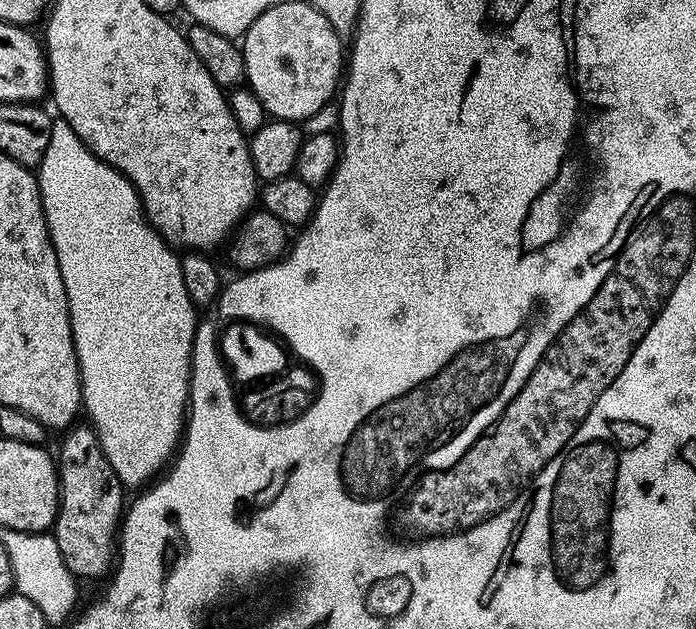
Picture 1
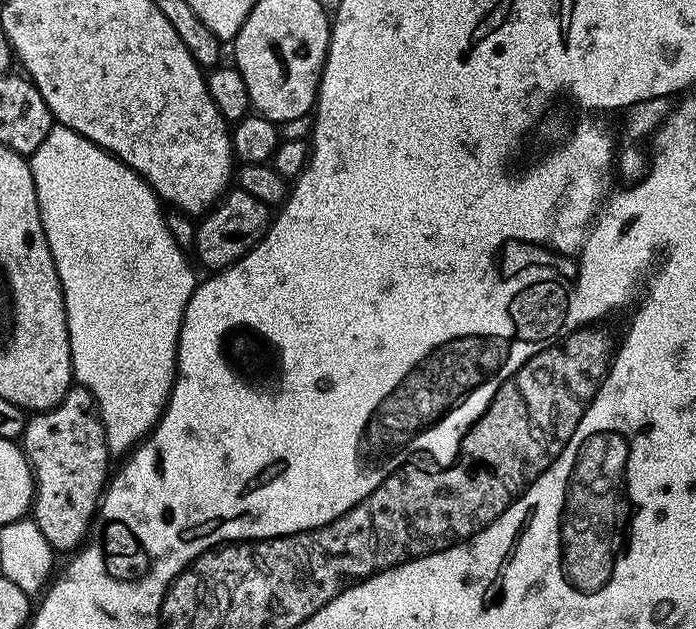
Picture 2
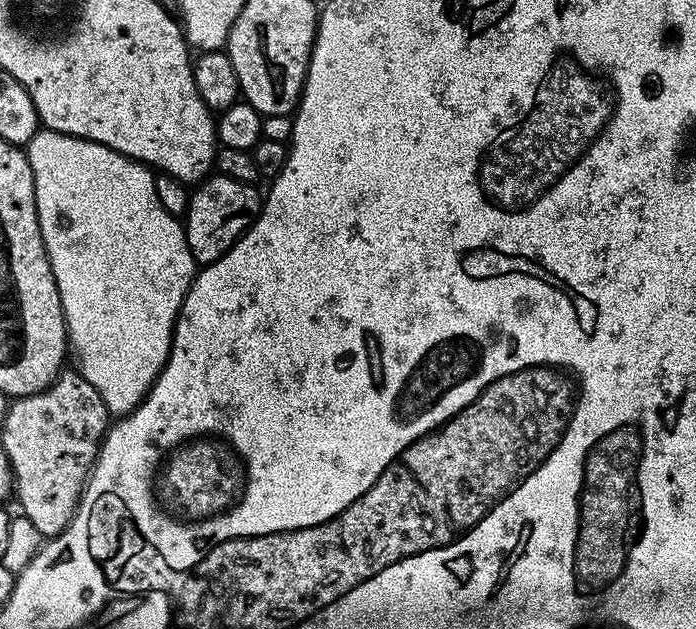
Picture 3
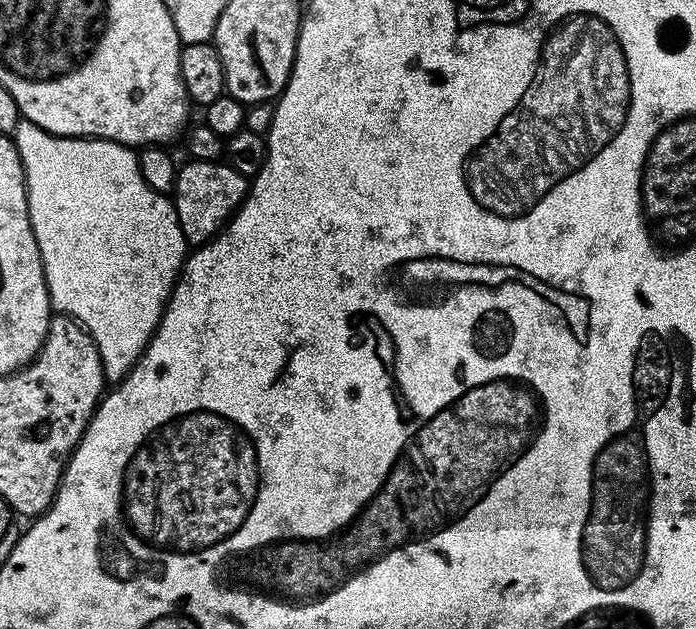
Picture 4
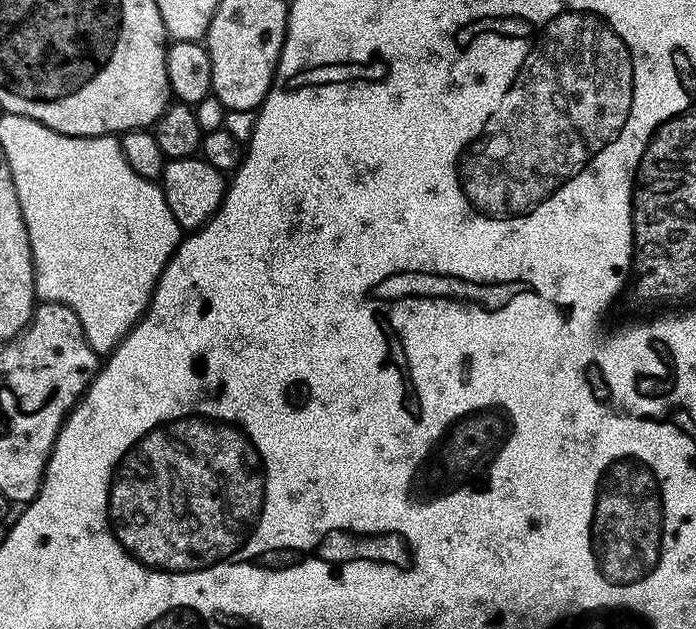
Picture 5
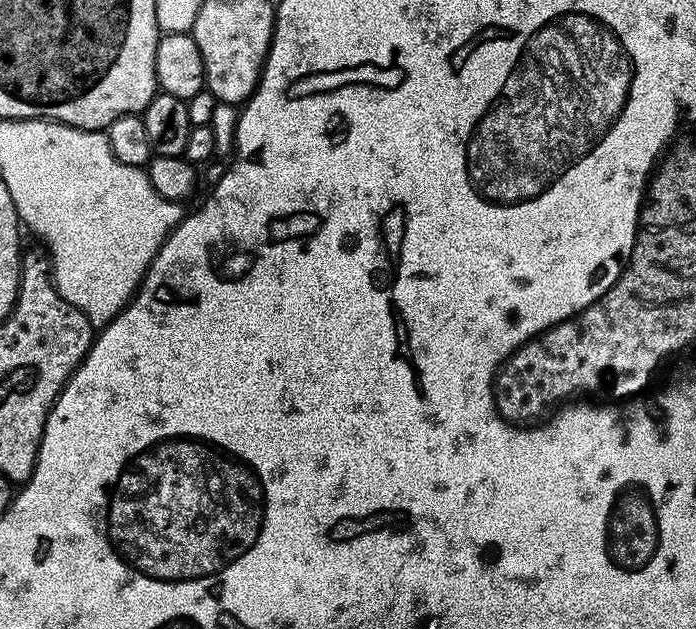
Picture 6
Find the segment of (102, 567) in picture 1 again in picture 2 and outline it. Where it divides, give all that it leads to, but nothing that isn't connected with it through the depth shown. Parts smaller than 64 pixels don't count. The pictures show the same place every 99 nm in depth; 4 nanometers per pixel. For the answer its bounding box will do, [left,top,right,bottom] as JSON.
[22,398,110,554]

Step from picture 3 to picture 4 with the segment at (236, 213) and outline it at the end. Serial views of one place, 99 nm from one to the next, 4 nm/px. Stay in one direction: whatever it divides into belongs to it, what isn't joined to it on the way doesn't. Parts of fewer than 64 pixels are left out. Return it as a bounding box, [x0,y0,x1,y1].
[174,159,250,246]

